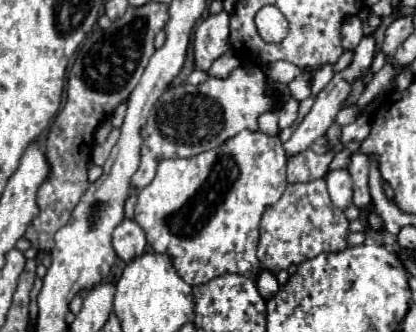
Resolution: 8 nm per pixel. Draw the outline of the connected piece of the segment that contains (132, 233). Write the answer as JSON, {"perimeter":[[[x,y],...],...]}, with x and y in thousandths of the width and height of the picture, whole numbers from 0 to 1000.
{"perimeter":[[[296,660],[296,672],[272,702],[272,750],[276,750],[281,774],[296,786],[315,786],[315,780],[344,768],[353,750],[344,690],[325,666]]]}

